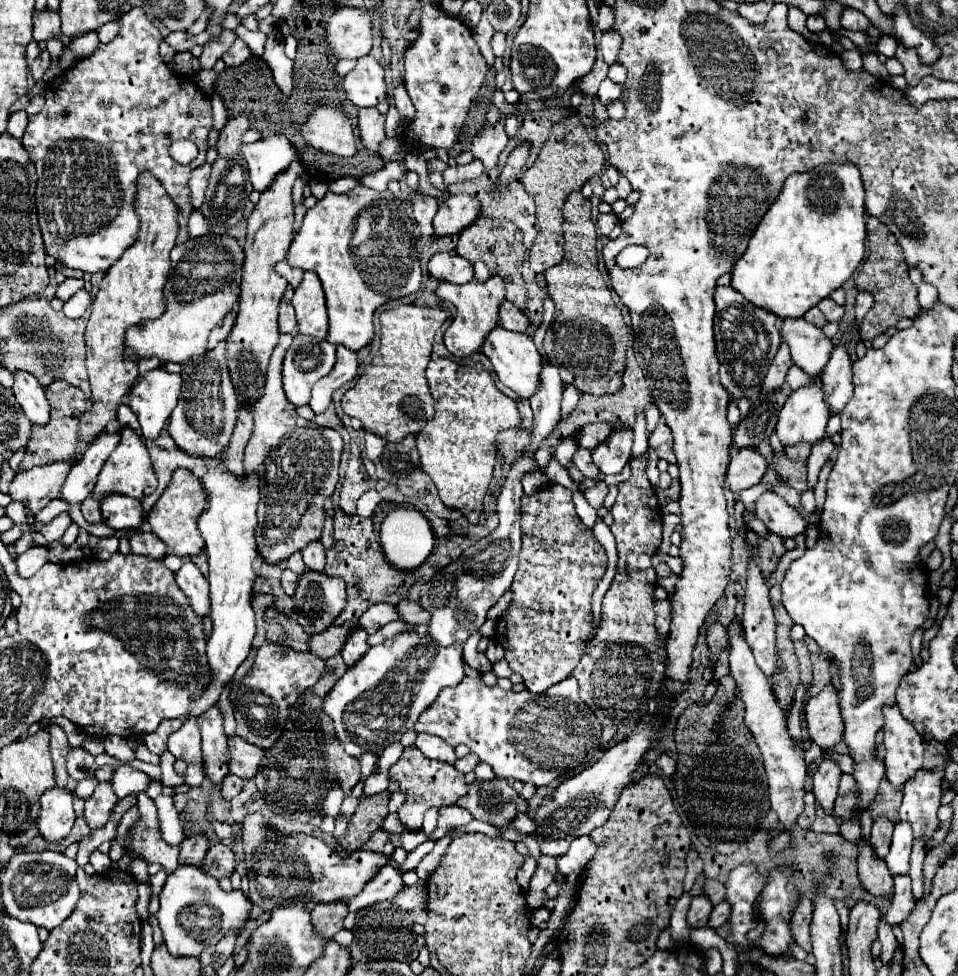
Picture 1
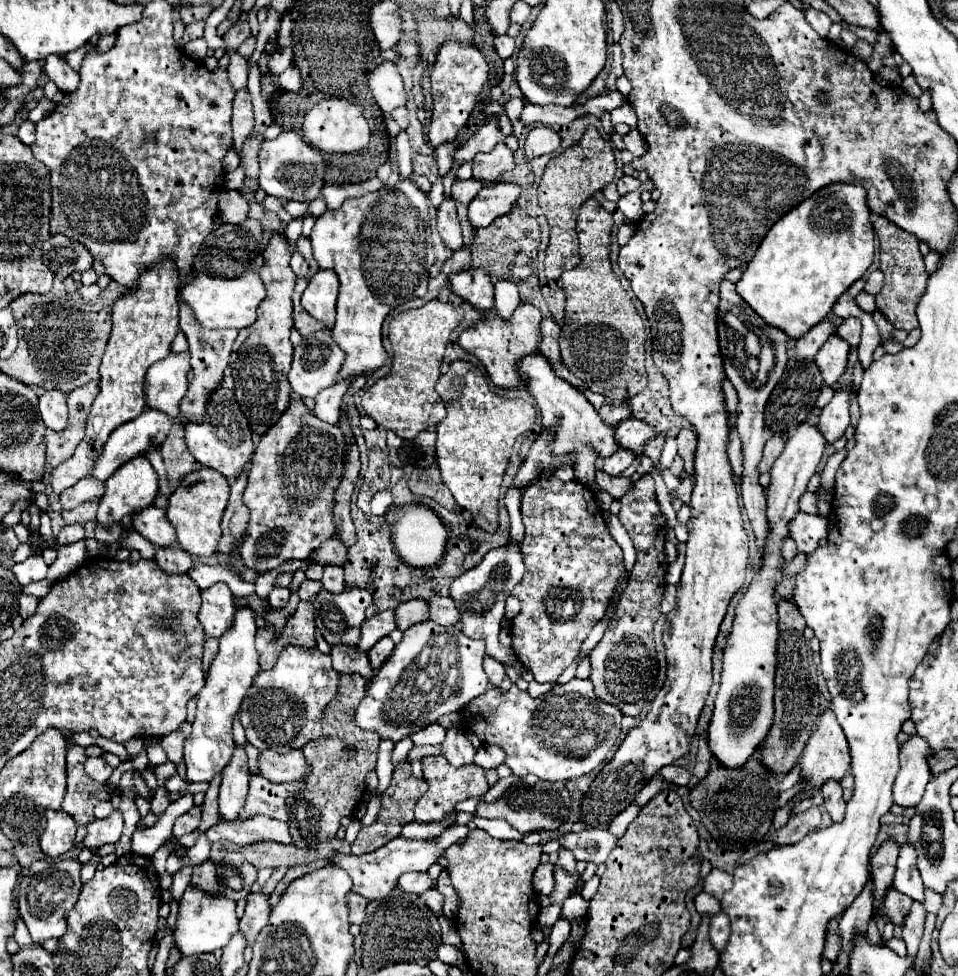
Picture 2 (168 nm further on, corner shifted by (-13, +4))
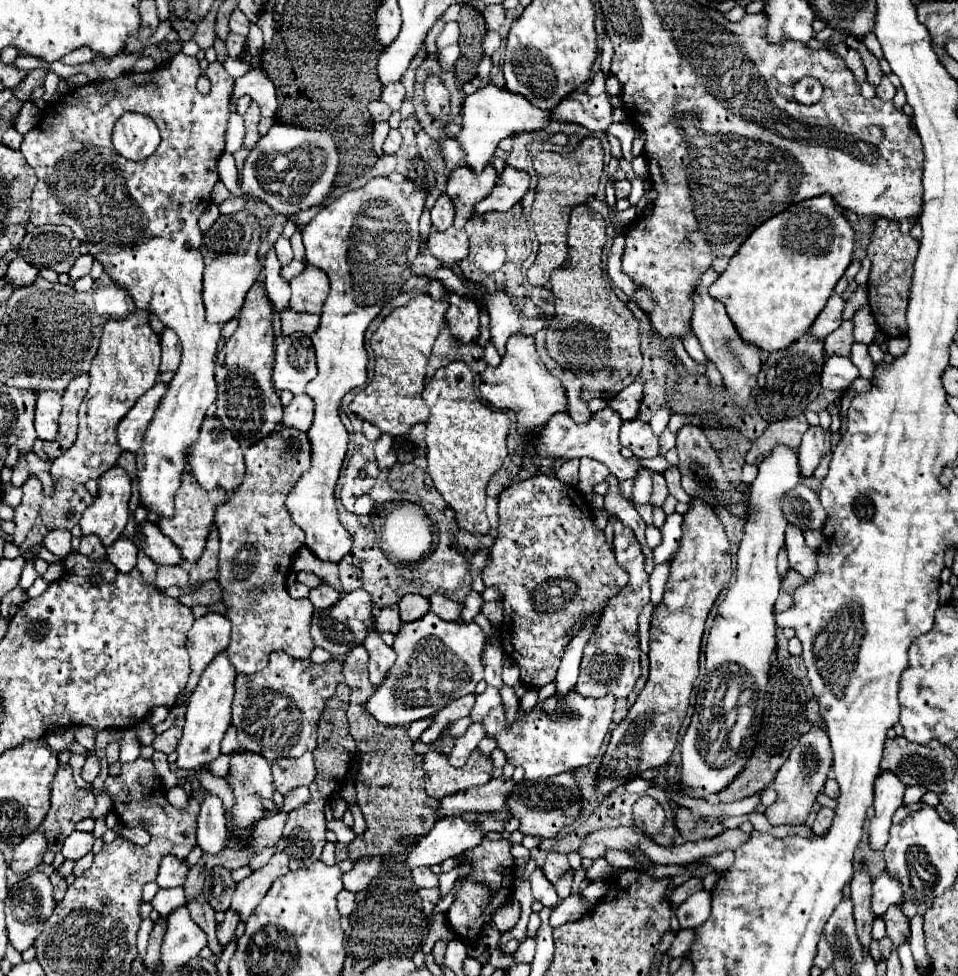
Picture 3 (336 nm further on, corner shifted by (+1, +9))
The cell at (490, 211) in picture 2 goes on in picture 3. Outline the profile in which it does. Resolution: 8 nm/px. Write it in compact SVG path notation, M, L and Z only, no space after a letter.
M506 167L504 173L498 177L494 191L490 197L482 199L474 211L476 213L488 213L488 211L506 211L512 205L520 203L522 197L528 193L530 187L530 175L516 167Z

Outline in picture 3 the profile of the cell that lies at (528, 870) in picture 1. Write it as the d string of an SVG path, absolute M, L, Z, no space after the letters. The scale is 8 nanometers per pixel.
M534 869L528 879L532 885L534 899L538 899L544 907L550 907L550 909L556 909L560 905L560 897L556 895L556 889L550 885L550 881L544 877L542 869Z

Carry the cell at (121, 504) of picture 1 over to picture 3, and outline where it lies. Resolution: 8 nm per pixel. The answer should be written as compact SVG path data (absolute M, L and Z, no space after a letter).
M146 521L140 527L140 541L142 541L142 551L156 563L156 565L180 565L184 559L174 547L174 543L162 535L158 525Z

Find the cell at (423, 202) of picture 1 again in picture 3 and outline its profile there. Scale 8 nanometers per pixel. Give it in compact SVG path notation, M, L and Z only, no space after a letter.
M450 227L448 231L440 233L432 229L430 239L428 239L428 251L442 261L444 265L454 265L460 263L468 255L468 237L464 229Z

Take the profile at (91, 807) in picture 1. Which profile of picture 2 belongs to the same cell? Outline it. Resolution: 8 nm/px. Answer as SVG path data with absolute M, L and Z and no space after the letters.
M114 810L108 818L94 820L92 824L88 824L84 846L96 850L104 844L118 842L120 836L122 836L122 826L124 826L124 818L122 818L120 810Z

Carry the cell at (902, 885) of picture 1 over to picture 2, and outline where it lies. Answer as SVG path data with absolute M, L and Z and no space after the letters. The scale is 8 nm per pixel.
M914 900L908 916L902 922L902 938L906 942L906 948L908 948L910 956L916 956L916 952L918 952L918 944L920 944L922 930L924 930L924 918L926 918L924 902Z

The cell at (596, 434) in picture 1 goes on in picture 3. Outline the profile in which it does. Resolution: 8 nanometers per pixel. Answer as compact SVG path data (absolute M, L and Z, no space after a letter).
M634 419L634 421L624 421L620 429L620 443L628 447L634 457L638 459L648 459L648 457L658 457L660 455L660 439L652 433L650 425Z

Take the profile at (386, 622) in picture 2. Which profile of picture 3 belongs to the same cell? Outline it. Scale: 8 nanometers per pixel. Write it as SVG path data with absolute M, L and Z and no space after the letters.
M390 605L390 607L380 609L380 615L378 615L376 621L374 621L374 629L376 629L378 633L382 633L382 631L390 631L390 633L396 635L400 627L402 627L402 621L400 621L398 607L396 607L396 605Z

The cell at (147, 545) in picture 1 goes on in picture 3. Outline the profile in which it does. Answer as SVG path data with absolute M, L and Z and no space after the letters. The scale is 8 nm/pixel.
M176 565L176 567L158 567L158 577L156 577L156 583L166 589L166 587L172 587L172 585L178 585L178 587L186 587L188 585L188 573L182 565Z

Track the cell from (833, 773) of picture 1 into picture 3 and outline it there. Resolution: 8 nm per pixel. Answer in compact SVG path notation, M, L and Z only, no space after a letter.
M822 807L820 813L816 815L816 821L814 821L814 825L812 825L812 831L814 831L816 835L826 833L826 829L830 829L830 825L832 825L832 819L834 819L834 811L828 809L828 807Z

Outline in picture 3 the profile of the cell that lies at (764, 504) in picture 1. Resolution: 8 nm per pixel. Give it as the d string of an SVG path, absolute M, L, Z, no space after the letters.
M788 525L786 527L786 551L788 551L788 561L790 561L790 567L800 573L802 577L810 579L818 565L816 565L816 551L812 551L804 537L802 537L802 531L794 525Z

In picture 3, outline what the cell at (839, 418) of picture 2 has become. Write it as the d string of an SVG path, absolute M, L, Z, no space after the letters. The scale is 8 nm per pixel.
M810 427L800 443L798 449L798 465L800 465L800 475L802 477L812 477L814 469L818 467L826 447L824 447L826 433L822 427Z

